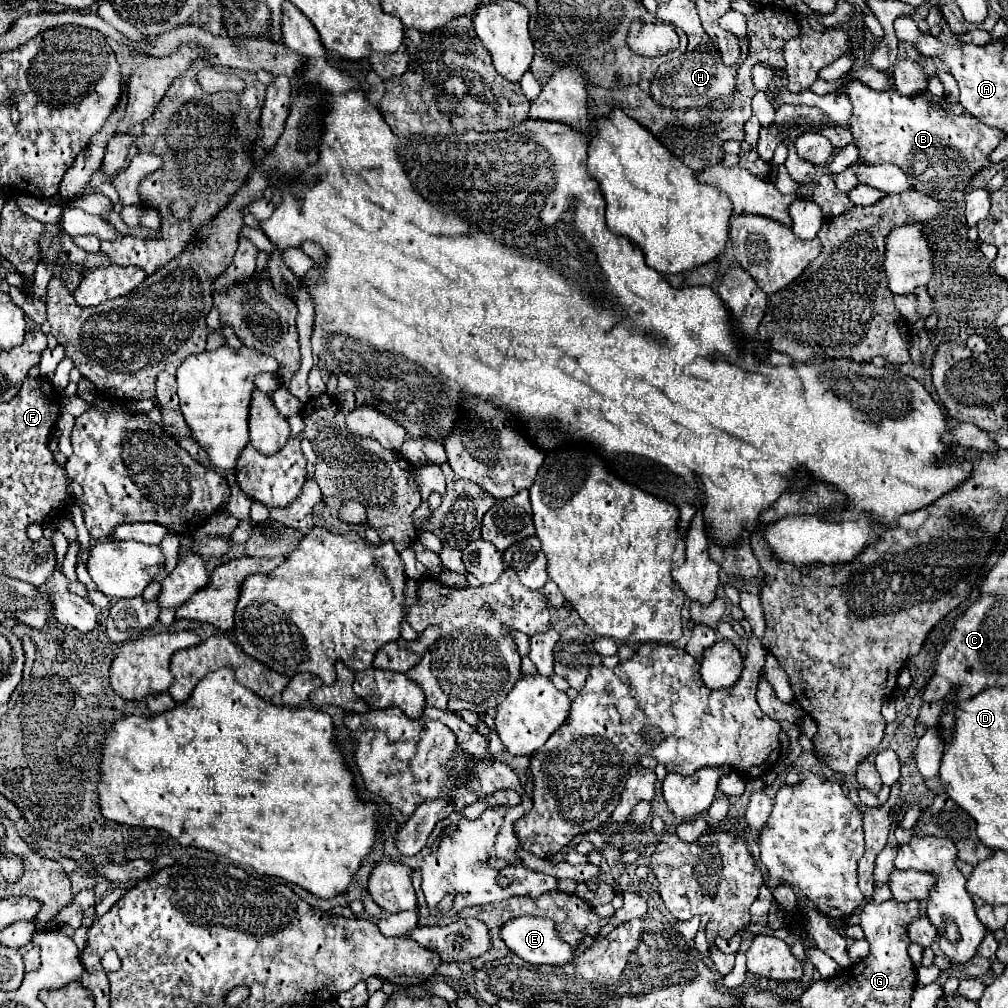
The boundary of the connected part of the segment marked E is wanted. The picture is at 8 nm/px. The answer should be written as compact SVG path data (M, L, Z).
M513 918L503 926L501 938L511 952L535 966L565 966L575 958L575 948L555 934L549 918Z

